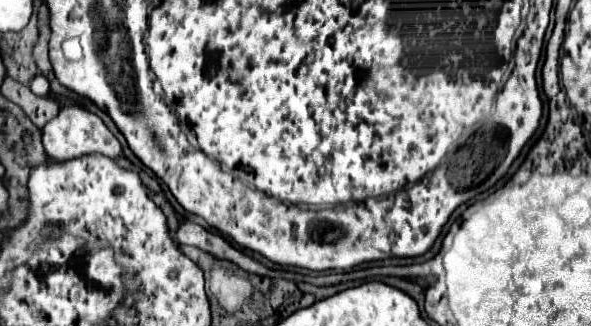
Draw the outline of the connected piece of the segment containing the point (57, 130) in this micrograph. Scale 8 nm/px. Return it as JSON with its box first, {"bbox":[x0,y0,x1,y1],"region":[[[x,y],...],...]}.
{"bbox":[41,106,121,160],"region":[[[63,106],[61,112],[45,124],[45,128],[41,130],[43,134],[43,146],[49,158],[53,160],[71,160],[75,156],[83,156],[83,154],[91,154],[91,152],[99,152],[99,154],[107,154],[111,158],[119,158],[121,156],[121,144],[119,140],[113,136],[113,132],[103,124],[103,120],[93,114],[87,112],[79,106]]]}

